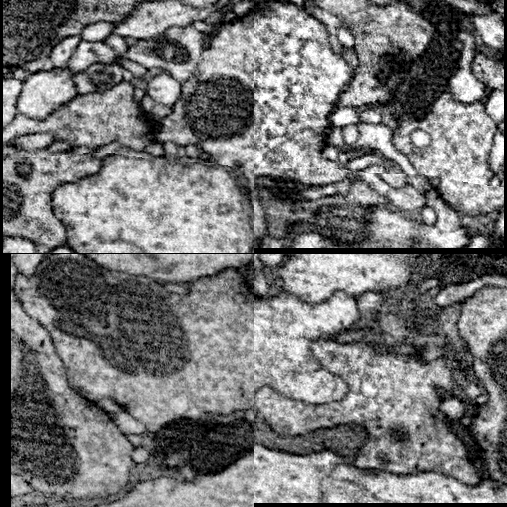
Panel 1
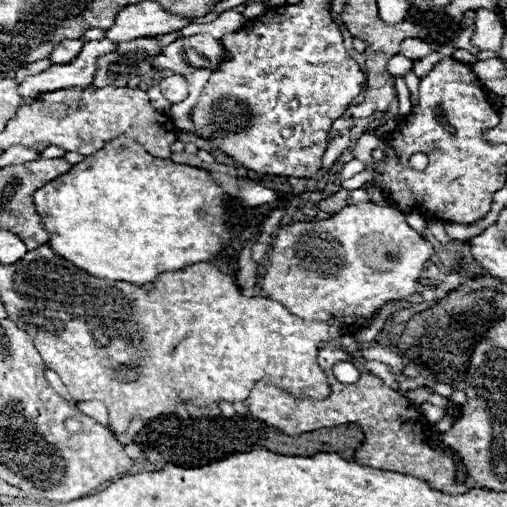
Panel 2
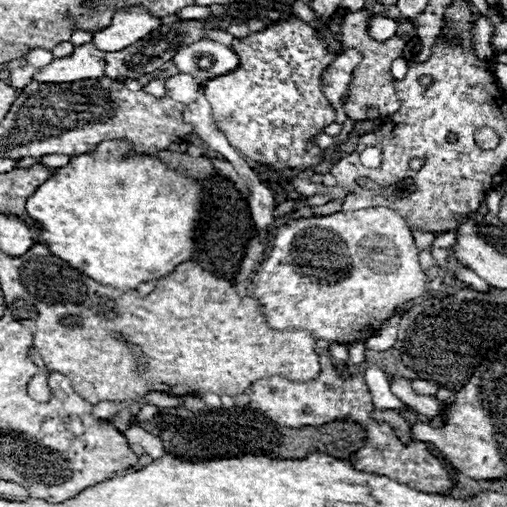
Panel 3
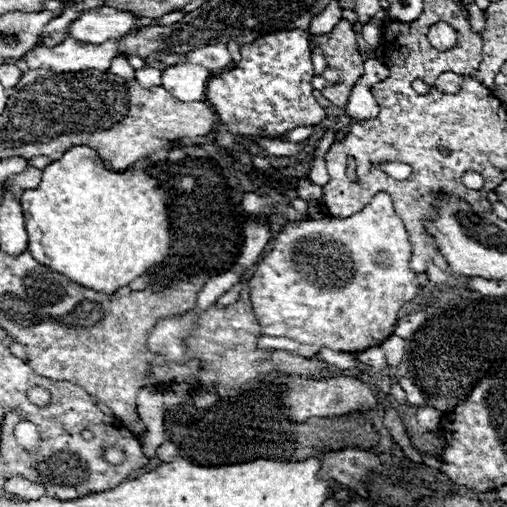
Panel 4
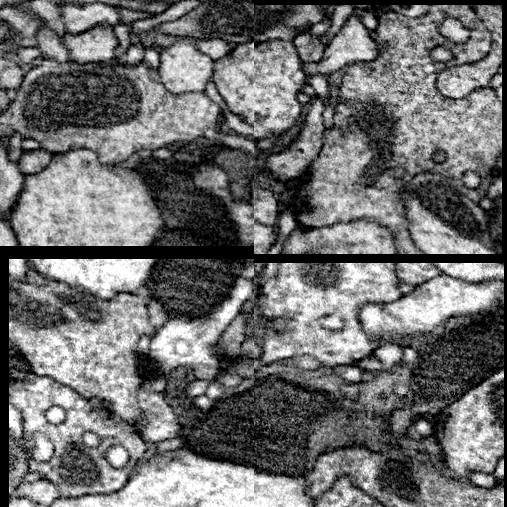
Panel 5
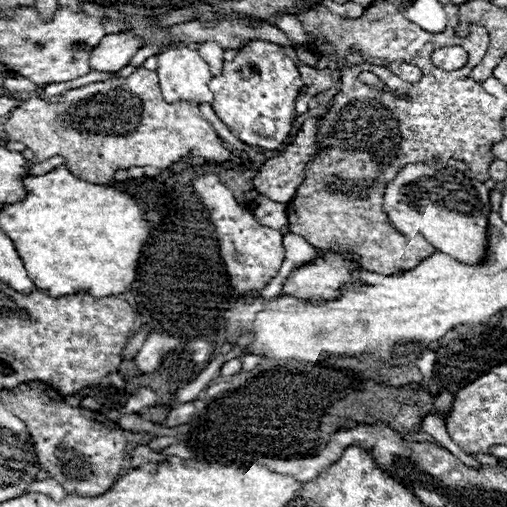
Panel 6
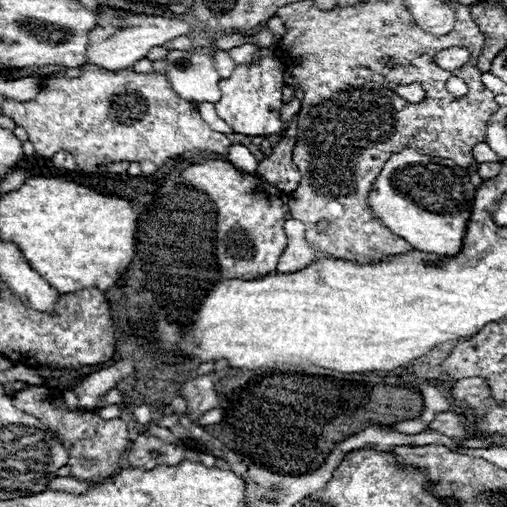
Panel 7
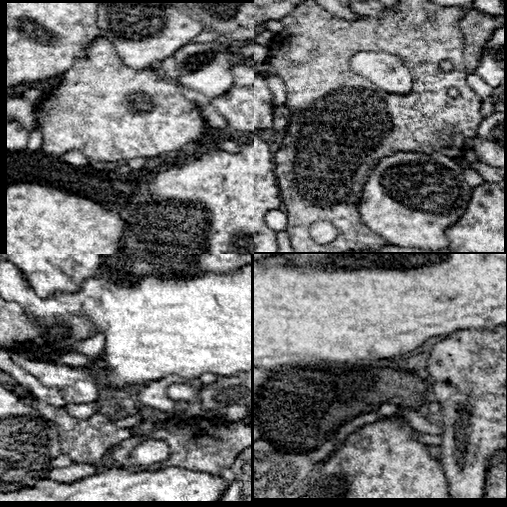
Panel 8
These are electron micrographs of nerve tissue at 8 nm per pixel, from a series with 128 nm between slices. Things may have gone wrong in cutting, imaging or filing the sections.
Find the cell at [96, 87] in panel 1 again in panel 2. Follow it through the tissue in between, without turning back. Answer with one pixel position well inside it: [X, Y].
[114, 70]

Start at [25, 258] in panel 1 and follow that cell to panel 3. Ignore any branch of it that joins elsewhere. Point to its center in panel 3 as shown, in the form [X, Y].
[13, 237]

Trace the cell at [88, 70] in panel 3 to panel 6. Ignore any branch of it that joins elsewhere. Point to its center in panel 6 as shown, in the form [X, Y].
[115, 52]

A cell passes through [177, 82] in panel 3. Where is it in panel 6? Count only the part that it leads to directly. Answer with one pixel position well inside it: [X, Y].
[183, 75]

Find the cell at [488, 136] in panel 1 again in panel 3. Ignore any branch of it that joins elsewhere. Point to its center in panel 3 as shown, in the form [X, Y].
[454, 178]

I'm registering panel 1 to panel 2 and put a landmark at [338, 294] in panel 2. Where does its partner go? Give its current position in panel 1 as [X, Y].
[347, 290]

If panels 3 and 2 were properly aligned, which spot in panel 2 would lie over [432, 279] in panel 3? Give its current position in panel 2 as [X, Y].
[434, 278]

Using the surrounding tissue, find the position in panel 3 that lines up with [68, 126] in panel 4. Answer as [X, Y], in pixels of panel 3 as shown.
[72, 129]

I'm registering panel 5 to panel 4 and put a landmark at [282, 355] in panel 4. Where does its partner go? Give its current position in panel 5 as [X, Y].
[281, 363]

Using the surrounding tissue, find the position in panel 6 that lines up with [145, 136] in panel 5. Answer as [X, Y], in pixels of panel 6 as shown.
[147, 152]

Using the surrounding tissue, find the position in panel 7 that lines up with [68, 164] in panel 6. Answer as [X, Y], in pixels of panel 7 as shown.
[71, 161]

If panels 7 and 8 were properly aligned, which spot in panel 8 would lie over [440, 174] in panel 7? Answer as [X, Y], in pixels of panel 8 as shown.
[440, 177]

